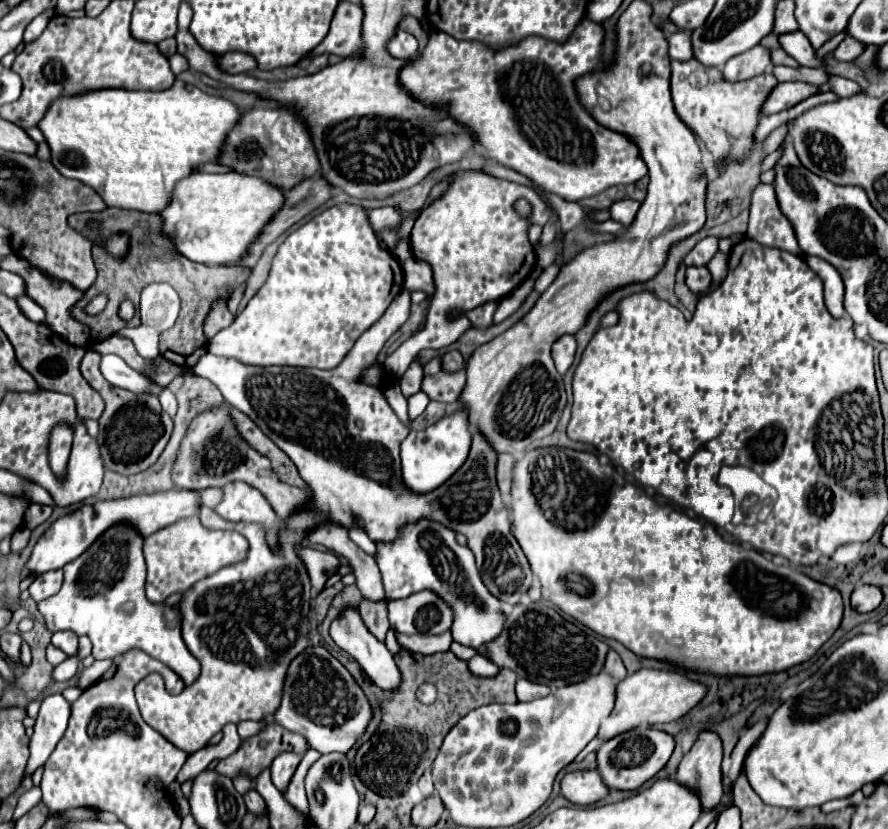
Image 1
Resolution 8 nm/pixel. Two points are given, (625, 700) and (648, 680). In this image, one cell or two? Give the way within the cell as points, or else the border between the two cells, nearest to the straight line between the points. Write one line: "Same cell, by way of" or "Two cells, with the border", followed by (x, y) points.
Same cell, by way of (641, 697)

